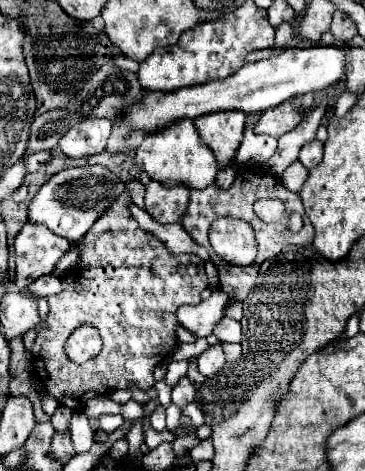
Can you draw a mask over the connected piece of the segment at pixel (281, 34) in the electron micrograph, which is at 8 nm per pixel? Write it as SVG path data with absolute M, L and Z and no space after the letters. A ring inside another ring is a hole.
M282 23L275 32L275 40L272 48L283 47L290 42L295 42L299 47L310 47L311 43L308 40L303 40L292 32L292 26L289 23ZM289 25L289 26L288 26Z

